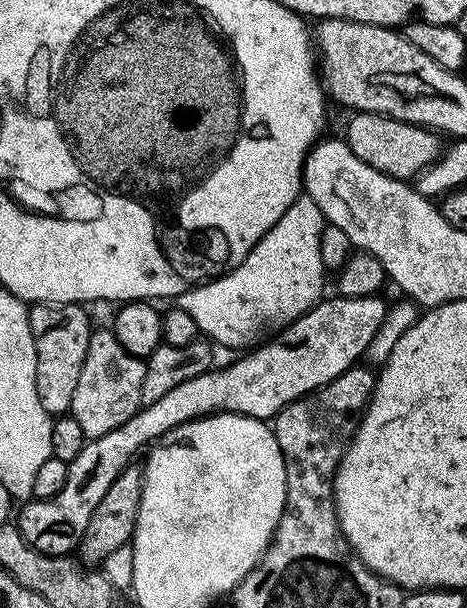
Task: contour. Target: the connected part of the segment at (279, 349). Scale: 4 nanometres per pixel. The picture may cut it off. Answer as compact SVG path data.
M381 296L332 297L326 297L311 307L306 314L301 314L294 322L288 323L278 333L282 333L278 338L263 343L258 350L250 349L245 352L250 354L243 355L238 362L233 362L222 370L211 368L205 374L195 376L191 380L183 380L183 384L175 384L175 388L171 388L167 396L155 400L155 404L142 405L141 409L135 412L135 416L127 420L127 424L119 424L119 428L86 441L83 452L79 452L79 456L75 456L75 460L69 463L67 484L63 484L63 492L59 492L59 496L50 498L33 498L22 505L25 507L21 510L21 522L19 521L21 534L39 552L51 556L72 555L81 545L81 537L83 532L87 532L87 523L95 513L99 500L103 500L107 488L111 488L111 480L115 480L115 476L119 476L123 468L131 465L136 459L133 457L141 449L144 451L150 444L156 443L157 439L163 437L168 430L173 430L184 422L207 418L211 414L242 414L248 418L272 420L287 404L299 400L303 395L319 389L323 384L335 380L343 372L350 370L352 366L358 365L364 359L375 332L379 332L379 324L383 324L387 302L384 302L384 297Z

